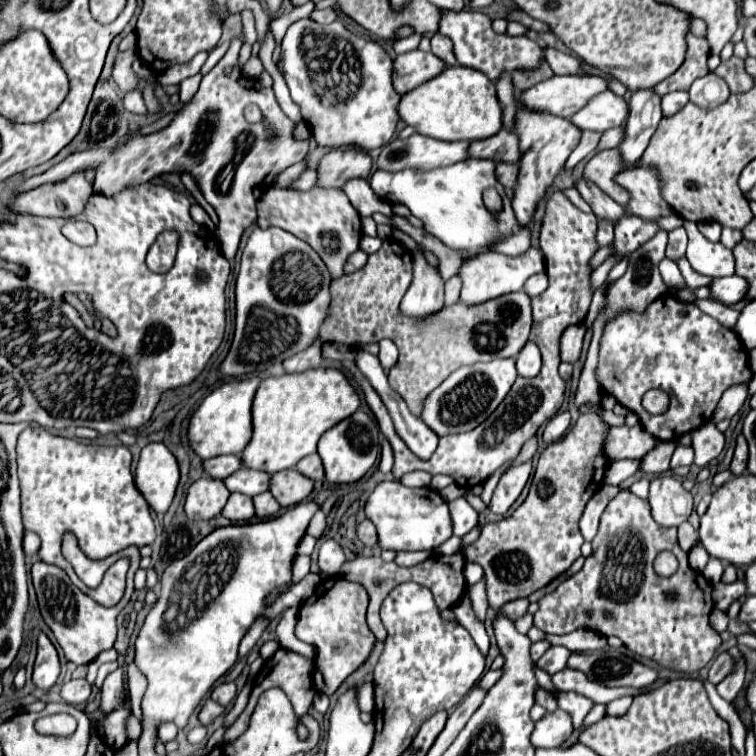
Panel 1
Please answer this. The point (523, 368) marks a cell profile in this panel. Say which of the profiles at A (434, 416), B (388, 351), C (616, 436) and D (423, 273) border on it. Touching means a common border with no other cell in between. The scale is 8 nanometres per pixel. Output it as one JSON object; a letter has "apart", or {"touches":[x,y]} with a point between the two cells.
{"A":{"touches":[515,367]},"B":"apart","C":"apart","D":"apart"}

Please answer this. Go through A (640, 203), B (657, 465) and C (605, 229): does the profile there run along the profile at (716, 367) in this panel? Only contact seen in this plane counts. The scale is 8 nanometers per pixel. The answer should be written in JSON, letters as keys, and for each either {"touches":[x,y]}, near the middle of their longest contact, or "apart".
{"A":"apart","B":{"touches":[667,440]},"C":"apart"}

